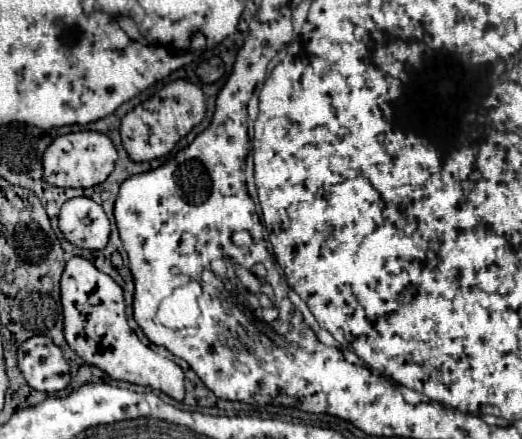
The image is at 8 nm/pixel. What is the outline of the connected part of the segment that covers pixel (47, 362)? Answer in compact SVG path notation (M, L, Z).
M44 335L30 337L18 347L18 369L36 391L54 393L70 383L70 367L62 351Z

